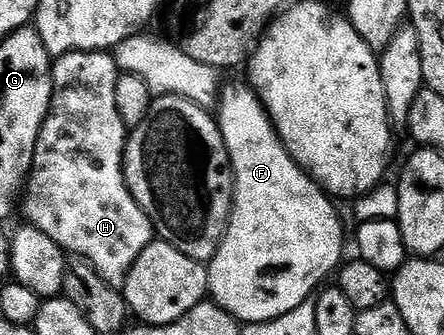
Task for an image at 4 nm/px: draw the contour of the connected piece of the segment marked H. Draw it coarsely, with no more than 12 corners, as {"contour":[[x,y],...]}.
{"contour":[[51,70],[26,220],[122,287],[153,240],[125,176],[121,70]]}

